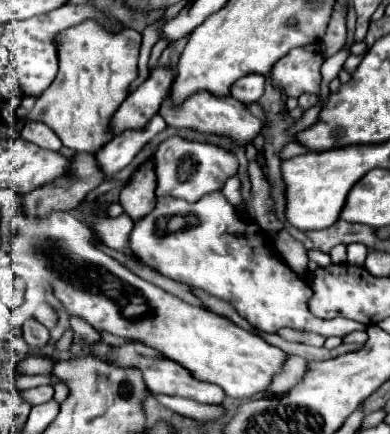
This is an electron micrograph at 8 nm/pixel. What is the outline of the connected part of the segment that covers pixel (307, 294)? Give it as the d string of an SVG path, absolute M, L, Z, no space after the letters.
M217 190L193 204L181 198L157 198L155 210L135 222L129 246L133 256L161 274L189 286L199 286L207 290L207 294L231 302L237 314L259 330L275 332L289 326L325 338L341 338L351 330L365 330L363 324L347 318L315 318L307 308L313 296L309 284L291 272L287 264L269 256L274 250L272 238L255 231L251 232L248 223L237 218L235 208L227 202L223 192Z

